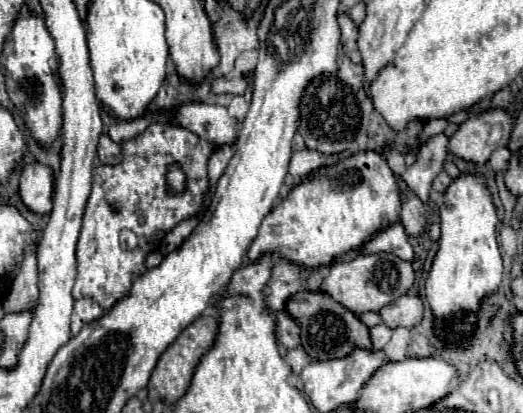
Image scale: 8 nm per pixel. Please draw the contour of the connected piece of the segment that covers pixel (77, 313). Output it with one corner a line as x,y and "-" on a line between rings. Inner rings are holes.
78,299
74,301
74,313
72,313
72,335
76,335
86,323
92,323
104,315
102,307
94,299

